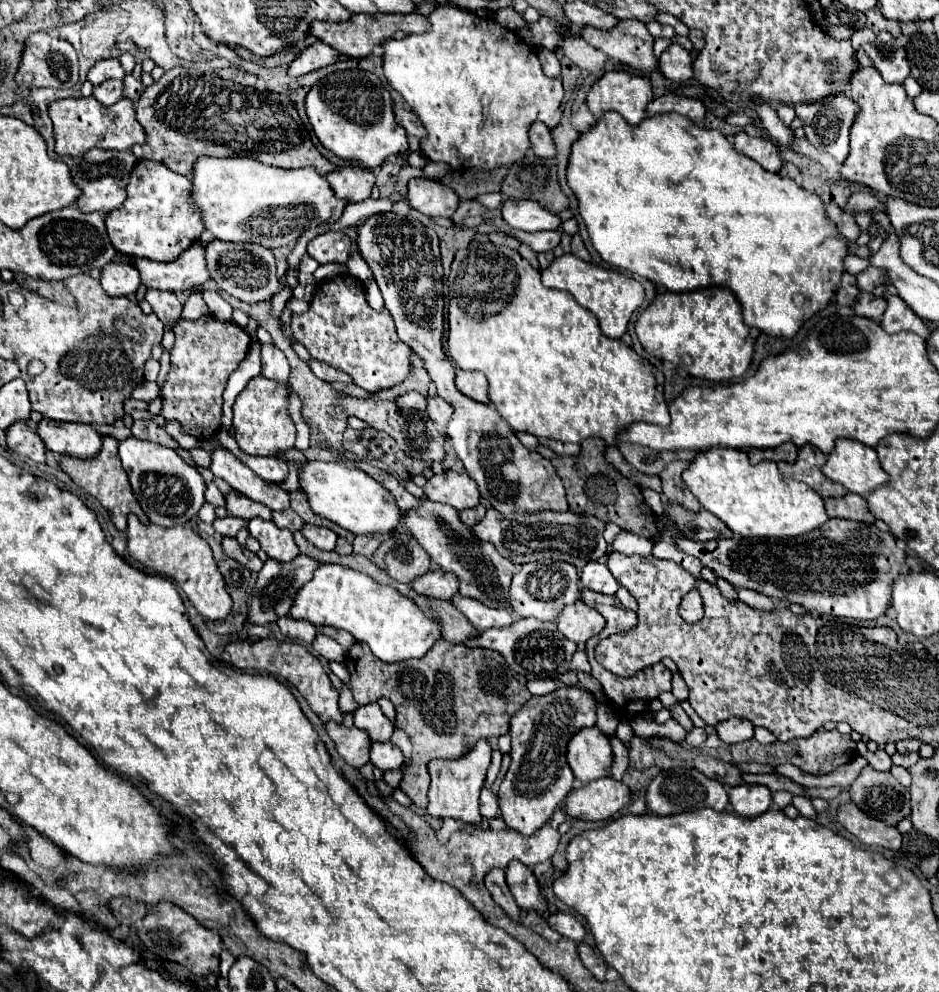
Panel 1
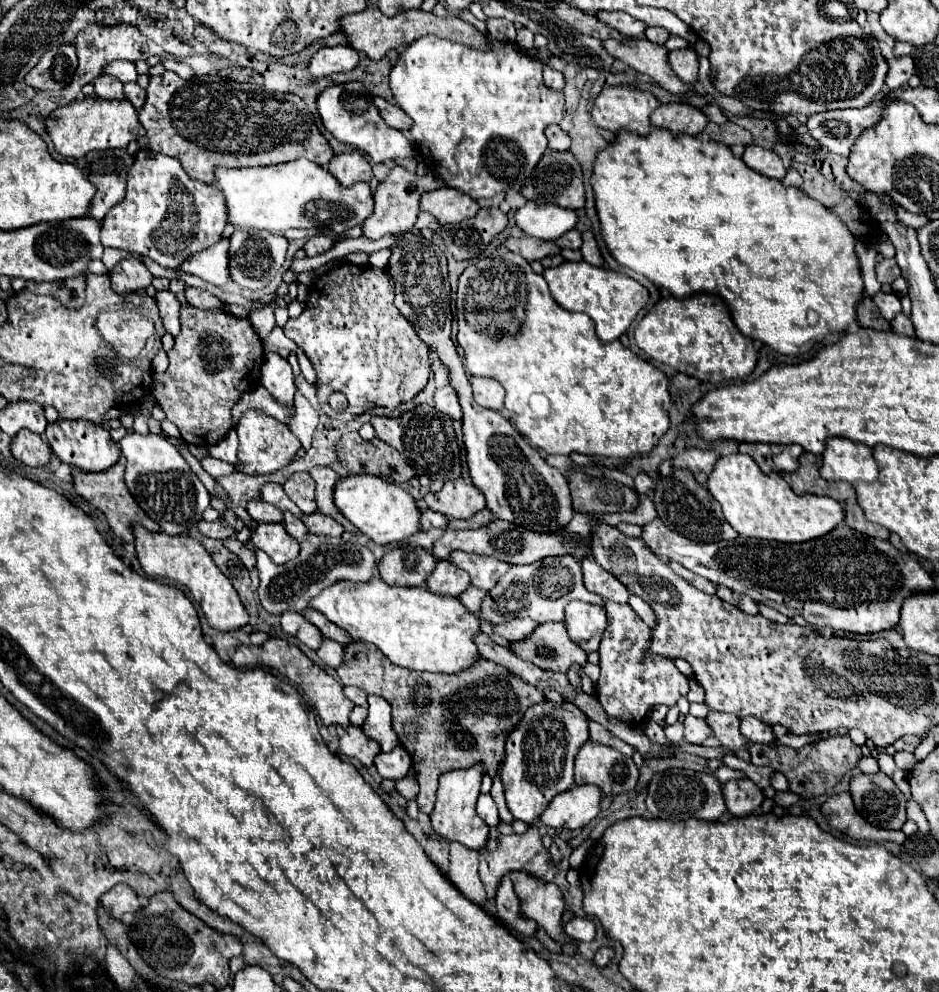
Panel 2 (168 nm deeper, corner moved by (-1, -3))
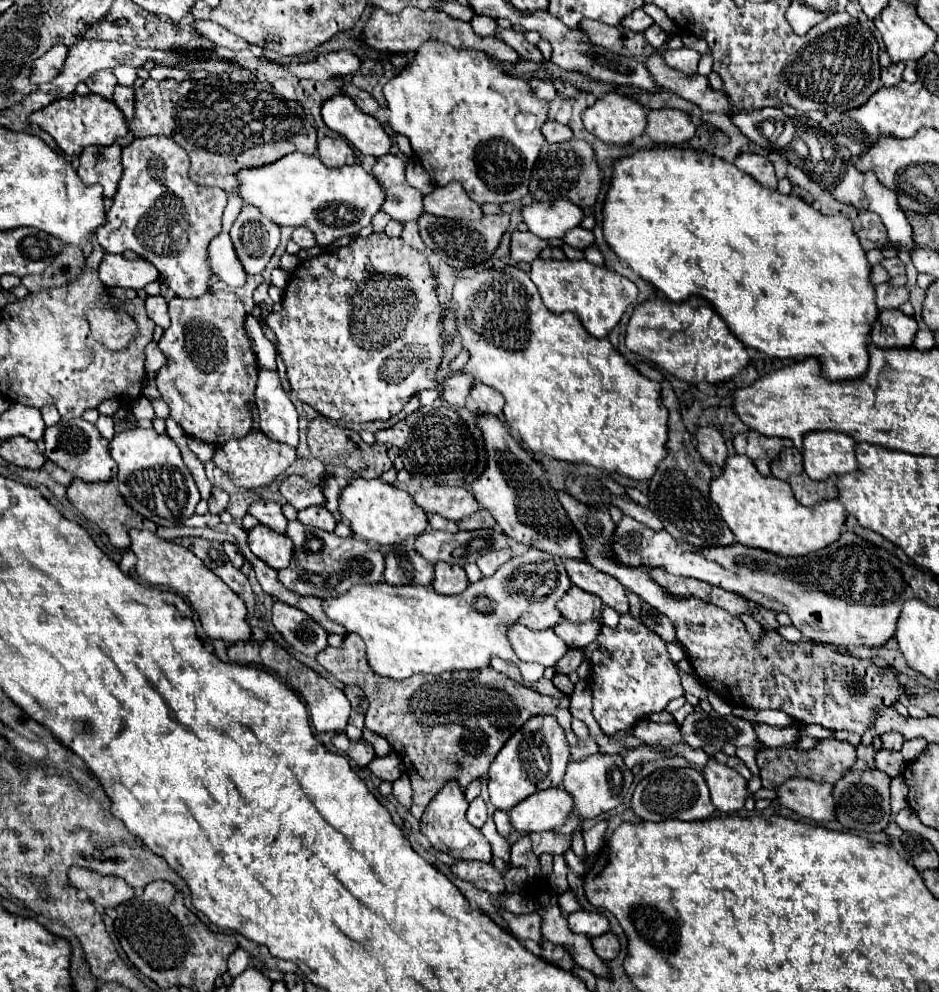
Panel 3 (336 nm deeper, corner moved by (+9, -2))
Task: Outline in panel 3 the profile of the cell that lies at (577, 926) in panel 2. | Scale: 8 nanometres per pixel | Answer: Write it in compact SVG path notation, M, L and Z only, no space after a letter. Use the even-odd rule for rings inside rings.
M579 910L567 916L569 920L569 928L573 932L585 934L589 938L601 936L605 932L609 932L609 920L607 916L603 916L601 912L587 912L587 910Z

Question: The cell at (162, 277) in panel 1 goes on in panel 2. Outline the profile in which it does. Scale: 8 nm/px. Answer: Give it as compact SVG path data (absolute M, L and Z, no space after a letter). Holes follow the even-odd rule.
M227 239L219 241L203 249L203 253L197 253L195 257L187 257L187 261L183 261L183 265L177 267L177 271L195 275L211 285L223 287L225 283L231 281L227 269L227 251L229 251L229 241Z

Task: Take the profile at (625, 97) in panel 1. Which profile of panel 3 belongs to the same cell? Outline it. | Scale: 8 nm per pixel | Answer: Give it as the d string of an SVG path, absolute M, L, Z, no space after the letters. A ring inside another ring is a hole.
M609 92L583 114L585 128L605 144L629 146L647 126L649 110L627 96Z

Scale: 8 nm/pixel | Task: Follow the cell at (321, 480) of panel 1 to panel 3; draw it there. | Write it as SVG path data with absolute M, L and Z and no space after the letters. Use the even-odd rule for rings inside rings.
M353 478L351 484L345 486L341 492L339 512L351 524L355 538L363 538L365 542L377 544L377 546L401 544L407 538L417 538L419 534L425 532L425 528L429 524L427 512L415 504L411 494L407 494L379 478L375 478L375 480Z

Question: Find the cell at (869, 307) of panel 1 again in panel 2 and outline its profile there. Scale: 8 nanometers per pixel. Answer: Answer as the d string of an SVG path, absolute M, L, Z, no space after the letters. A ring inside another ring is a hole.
M877 293L875 297L873 297L873 301L875 301L875 305L877 305L877 309L879 309L879 313L881 313L881 317L887 317L887 321L891 321L899 311L901 311L901 303L899 303L899 297L895 295L895 293Z

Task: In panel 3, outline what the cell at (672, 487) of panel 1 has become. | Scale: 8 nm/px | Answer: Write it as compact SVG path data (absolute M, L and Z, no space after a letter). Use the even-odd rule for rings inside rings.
M703 426L703 430L697 432L699 436L699 452L701 456L711 464L723 464L727 460L727 446L721 436L721 432L713 426Z

